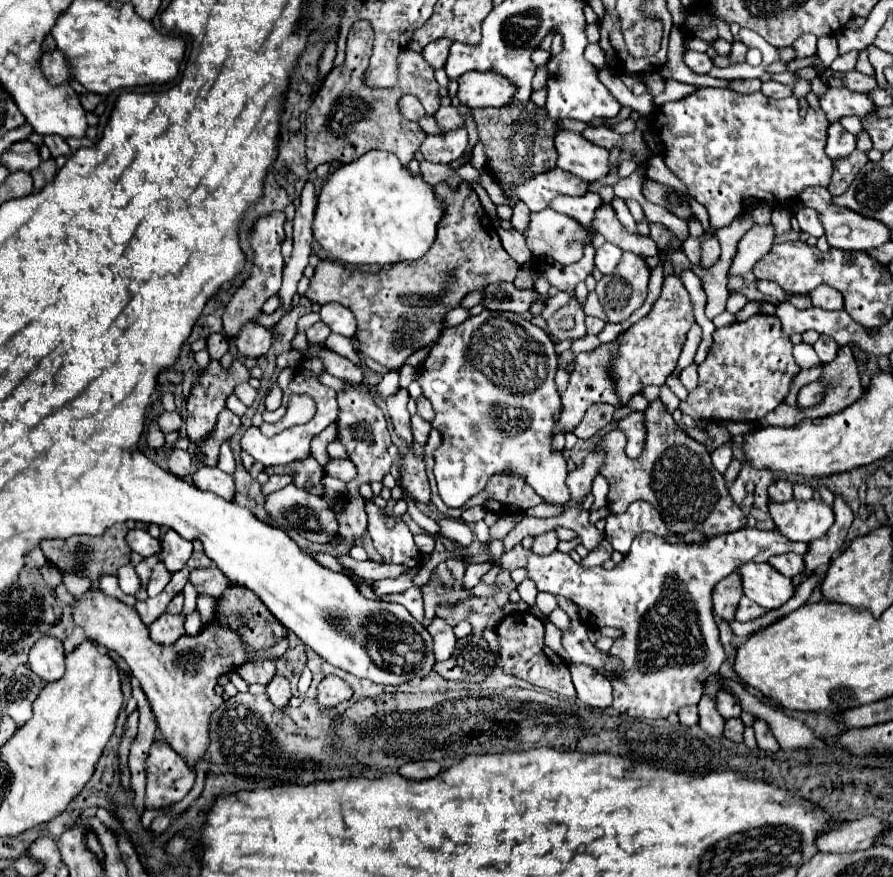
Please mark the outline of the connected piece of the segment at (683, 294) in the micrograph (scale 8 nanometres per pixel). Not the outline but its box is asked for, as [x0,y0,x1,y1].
[612,276,694,404]

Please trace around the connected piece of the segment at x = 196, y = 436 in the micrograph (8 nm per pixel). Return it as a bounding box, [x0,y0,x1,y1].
[186,360,250,444]

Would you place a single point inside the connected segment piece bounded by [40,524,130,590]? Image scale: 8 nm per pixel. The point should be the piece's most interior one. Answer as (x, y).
(92, 557)

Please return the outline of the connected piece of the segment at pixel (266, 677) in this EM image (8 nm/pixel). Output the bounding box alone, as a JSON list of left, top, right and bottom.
[236,662,276,684]

